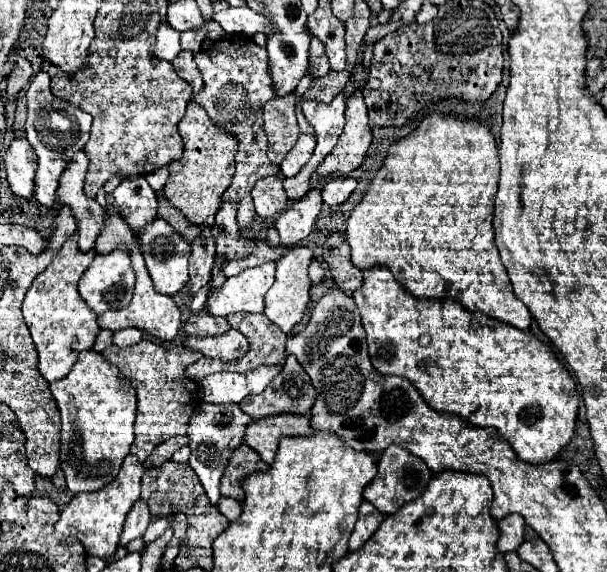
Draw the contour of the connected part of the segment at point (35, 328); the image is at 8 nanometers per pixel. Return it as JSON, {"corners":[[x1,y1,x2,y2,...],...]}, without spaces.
{"corners":[[69,238,53,256,51,264,31,282,25,294,23,316,39,354,41,376,47,382,55,382,67,376,79,352,89,350,99,334,97,314,93,314,93,310,83,302,77,292,77,282,95,258,95,254,95,248,91,248,89,252,81,252,75,238]]}

